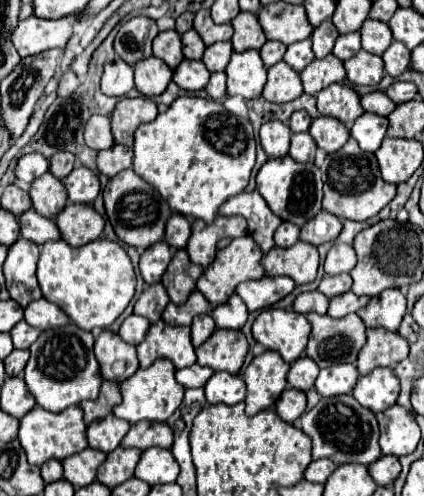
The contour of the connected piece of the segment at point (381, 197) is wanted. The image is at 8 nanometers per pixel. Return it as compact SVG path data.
M349 138L349 142L345 144L345 148L341 148L341 152L327 154L327 158L321 166L321 174L325 176L323 208L339 218L357 220L357 222L369 220L395 198L397 186L387 184L381 178L375 154L363 152L353 138Z

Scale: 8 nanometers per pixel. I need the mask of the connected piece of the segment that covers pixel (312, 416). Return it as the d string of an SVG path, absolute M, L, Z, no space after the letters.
M351 394L321 398L311 412L301 416L301 424L303 432L307 432L307 436L313 440L313 460L329 458L339 466L345 462L371 464L381 456L377 418L373 412L369 412L369 408L357 404Z

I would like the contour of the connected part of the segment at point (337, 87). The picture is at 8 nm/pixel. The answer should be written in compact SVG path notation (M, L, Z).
M331 84L317 94L317 110L351 126L365 110L359 104L359 94L349 84Z

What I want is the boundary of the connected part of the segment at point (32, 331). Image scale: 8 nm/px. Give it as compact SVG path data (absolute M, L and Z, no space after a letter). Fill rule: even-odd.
M21 320L19 324L13 326L13 330L11 330L9 334L11 334L11 338L13 338L13 346L15 346L15 348L27 350L27 348L39 338L41 330L33 328L33 326L29 326L25 320Z

